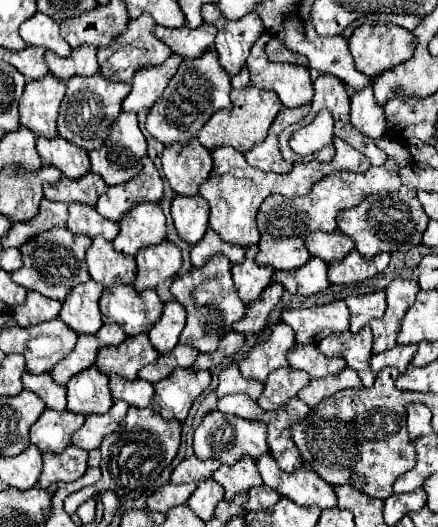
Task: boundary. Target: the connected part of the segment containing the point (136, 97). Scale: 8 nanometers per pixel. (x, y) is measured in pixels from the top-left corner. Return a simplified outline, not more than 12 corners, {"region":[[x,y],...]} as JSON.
{"region":[[181,63],[143,65],[133,75],[133,89],[123,111],[151,109]]}

